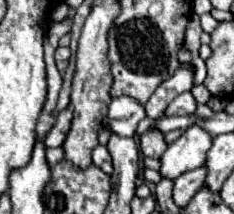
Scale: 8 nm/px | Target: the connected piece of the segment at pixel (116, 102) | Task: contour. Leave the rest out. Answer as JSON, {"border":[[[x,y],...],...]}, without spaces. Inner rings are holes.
{"border":[[[114,98],[108,108],[108,130],[118,136],[134,136],[136,126],[144,116],[144,106],[134,102],[134,98]]]}

